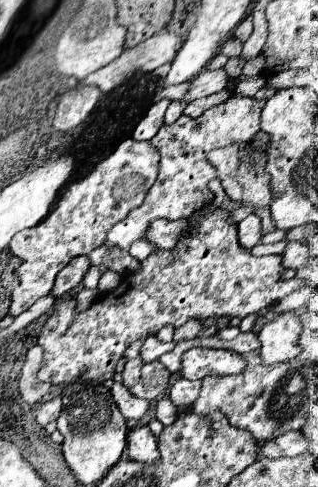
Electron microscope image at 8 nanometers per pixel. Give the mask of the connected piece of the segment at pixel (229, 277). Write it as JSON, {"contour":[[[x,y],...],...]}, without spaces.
{"contour":[[[207,203],[193,213],[191,221],[199,221],[199,233],[183,237],[173,251],[151,253],[141,261],[137,271],[123,275],[121,285],[101,295],[89,309],[79,313],[73,297],[53,307],[37,339],[43,347],[39,381],[53,385],[67,385],[77,377],[99,383],[107,381],[115,375],[115,365],[125,349],[145,337],[147,331],[155,335],[165,325],[177,329],[189,319],[203,321],[219,315],[243,319],[301,287],[297,277],[289,281],[281,279],[281,255],[253,257],[239,245],[237,223],[223,207],[213,209]]]}

